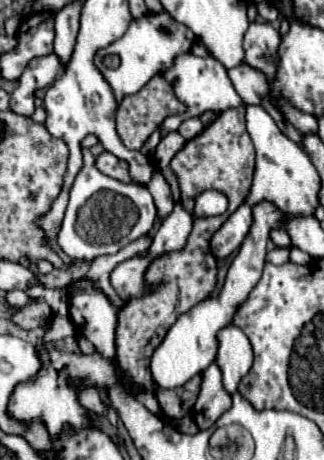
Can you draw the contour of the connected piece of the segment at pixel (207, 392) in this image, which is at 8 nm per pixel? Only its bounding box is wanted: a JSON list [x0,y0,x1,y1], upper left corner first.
[193,362,231,430]

